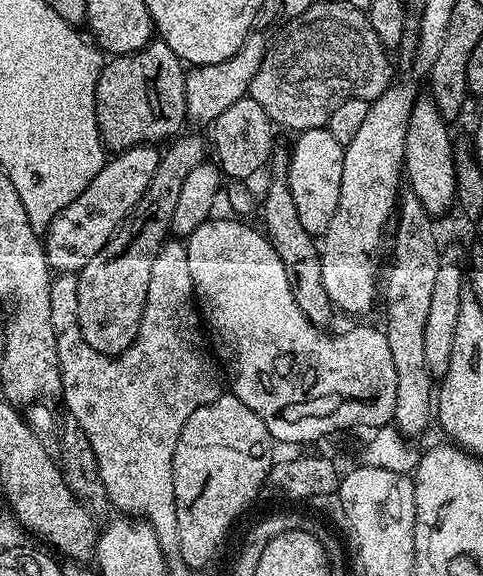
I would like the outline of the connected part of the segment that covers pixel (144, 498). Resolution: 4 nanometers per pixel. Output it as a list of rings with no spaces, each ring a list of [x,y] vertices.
[[[170,238],[156,254],[142,324],[130,348],[118,356],[97,353],[84,340],[80,322],[77,321],[77,282],[77,275],[74,274],[58,274],[50,281],[52,330],[56,330],[56,354],[62,375],[61,403],[66,403],[65,411],[80,422],[80,430],[84,430],[84,434],[88,434],[88,442],[92,442],[92,454],[96,454],[100,478],[111,505],[115,509],[118,507],[122,511],[119,513],[127,517],[144,518],[145,523],[156,530],[162,551],[173,553],[178,547],[176,498],[172,482],[176,442],[180,438],[180,430],[184,430],[184,422],[192,418],[195,410],[208,406],[208,402],[216,402],[216,398],[224,392],[219,365],[208,351],[208,340],[200,327],[200,309],[194,295],[192,273],[188,271],[188,250],[181,239]]]

